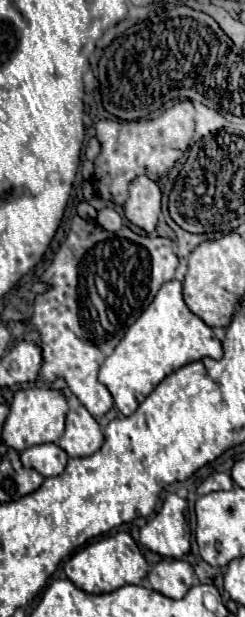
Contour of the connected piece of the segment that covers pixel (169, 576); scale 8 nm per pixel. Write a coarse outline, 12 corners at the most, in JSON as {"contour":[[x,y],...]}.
{"contour":[[182,559],[160,561],[148,583],[172,599],[184,597],[194,567]]}

